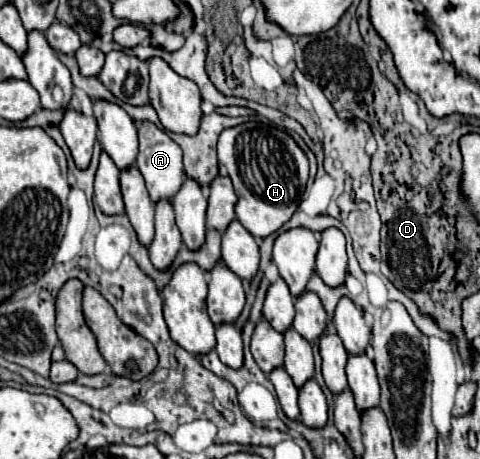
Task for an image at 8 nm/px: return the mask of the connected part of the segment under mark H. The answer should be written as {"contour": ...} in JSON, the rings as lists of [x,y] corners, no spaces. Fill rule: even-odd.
{"contour":[[[243,123],[225,129],[219,135],[217,157],[239,197],[235,205],[237,219],[253,237],[265,239],[291,219],[309,179],[309,161],[285,131],[263,123]]]}

